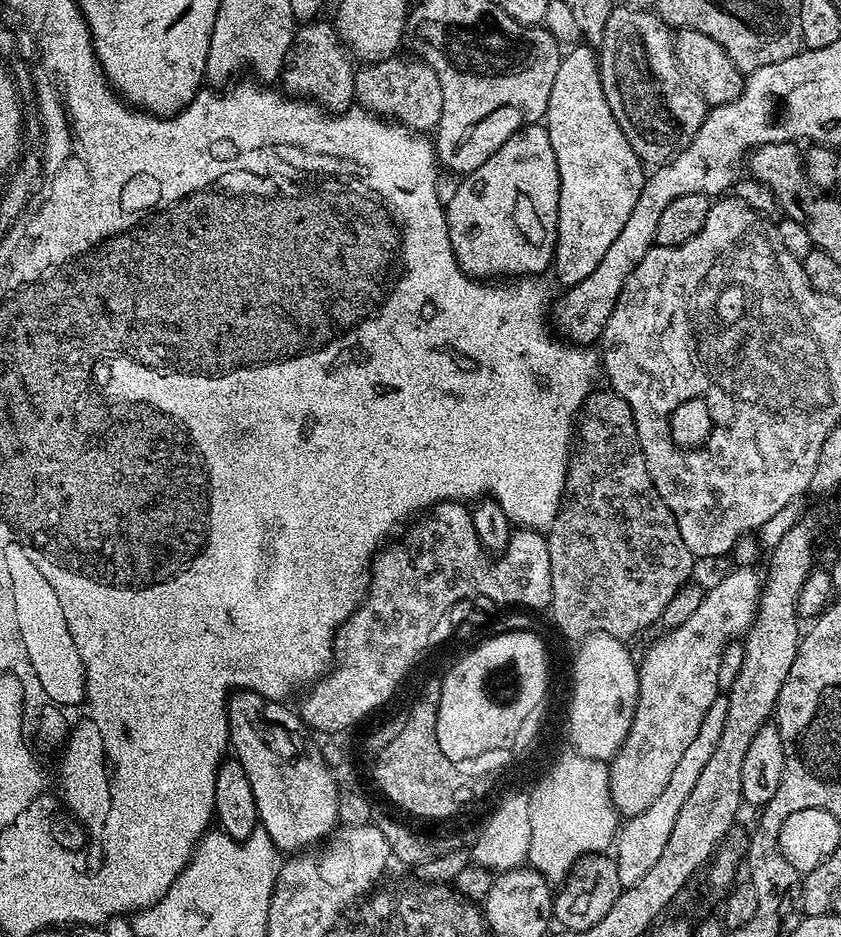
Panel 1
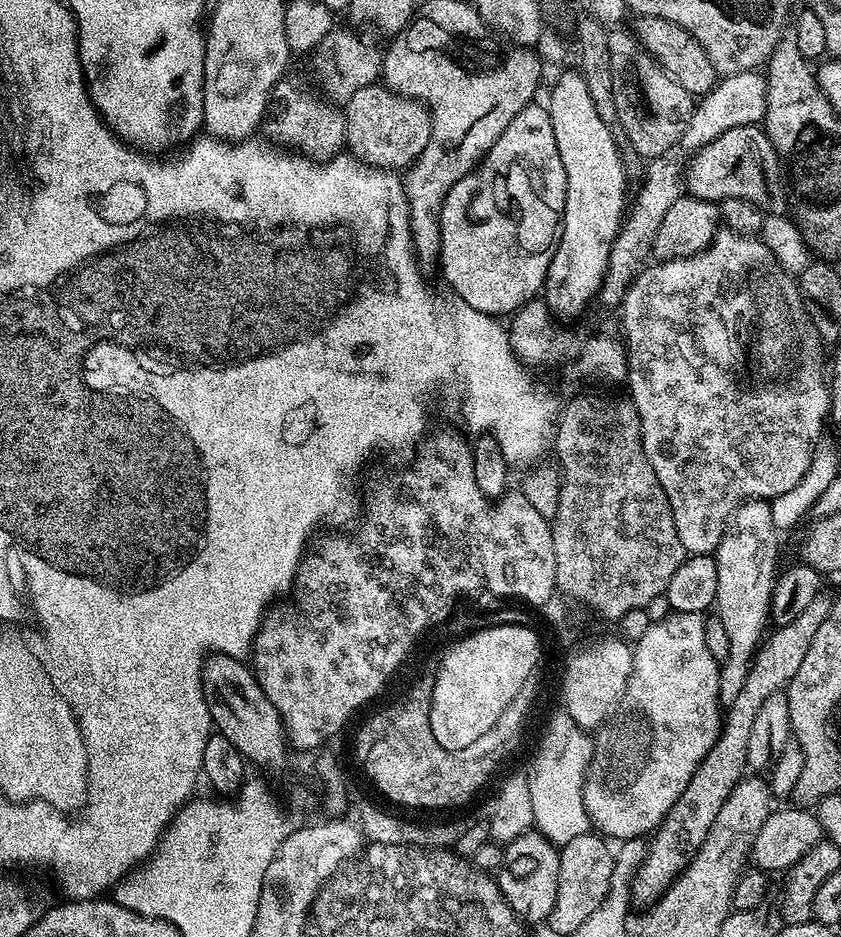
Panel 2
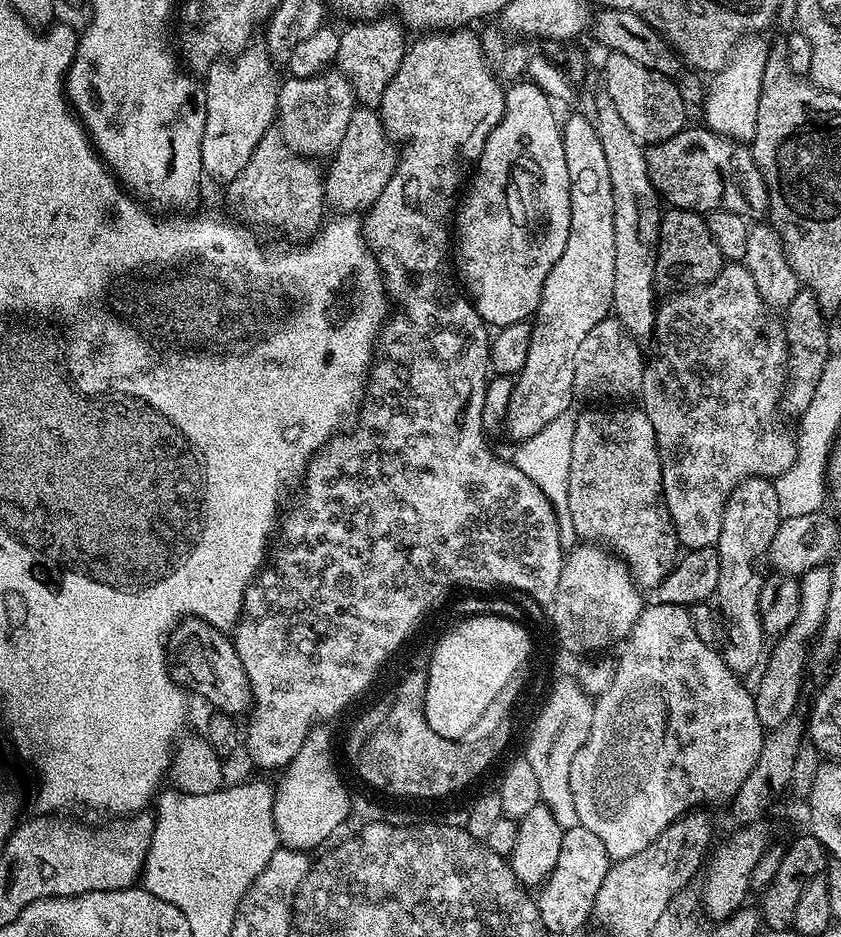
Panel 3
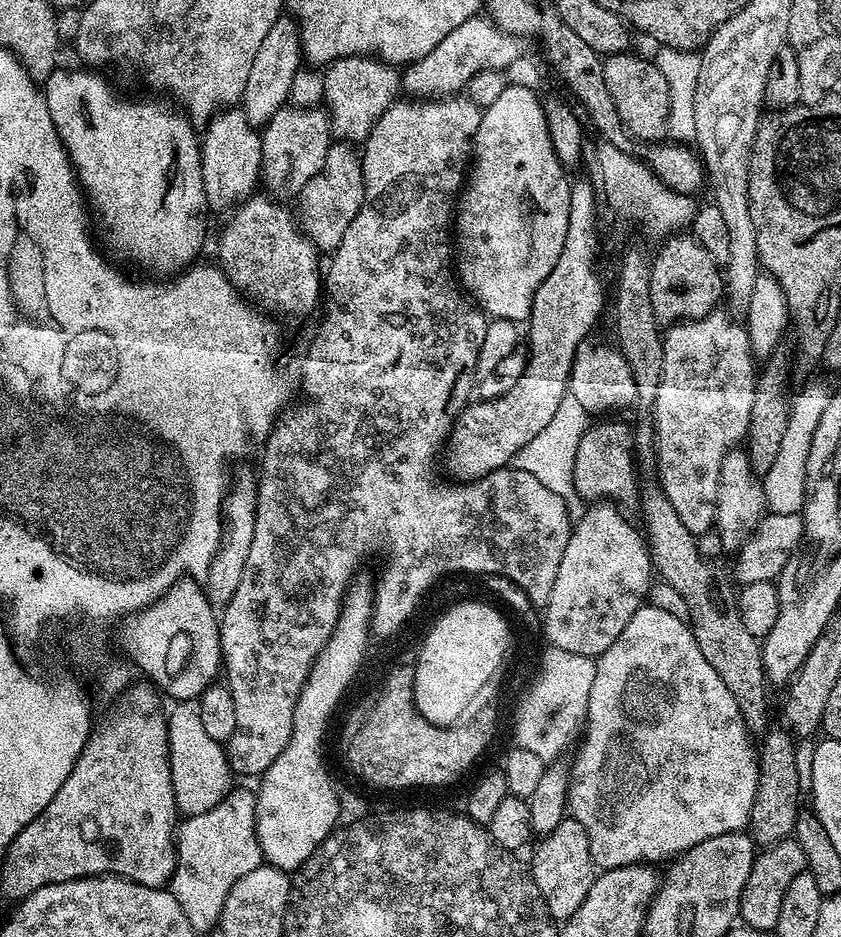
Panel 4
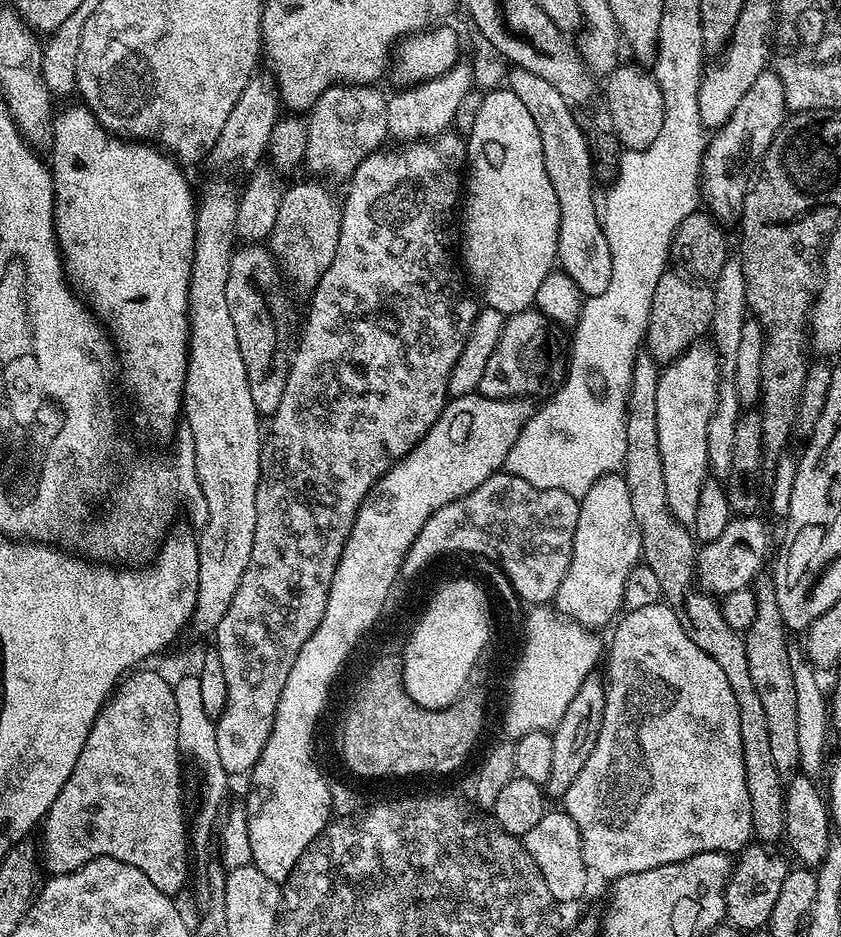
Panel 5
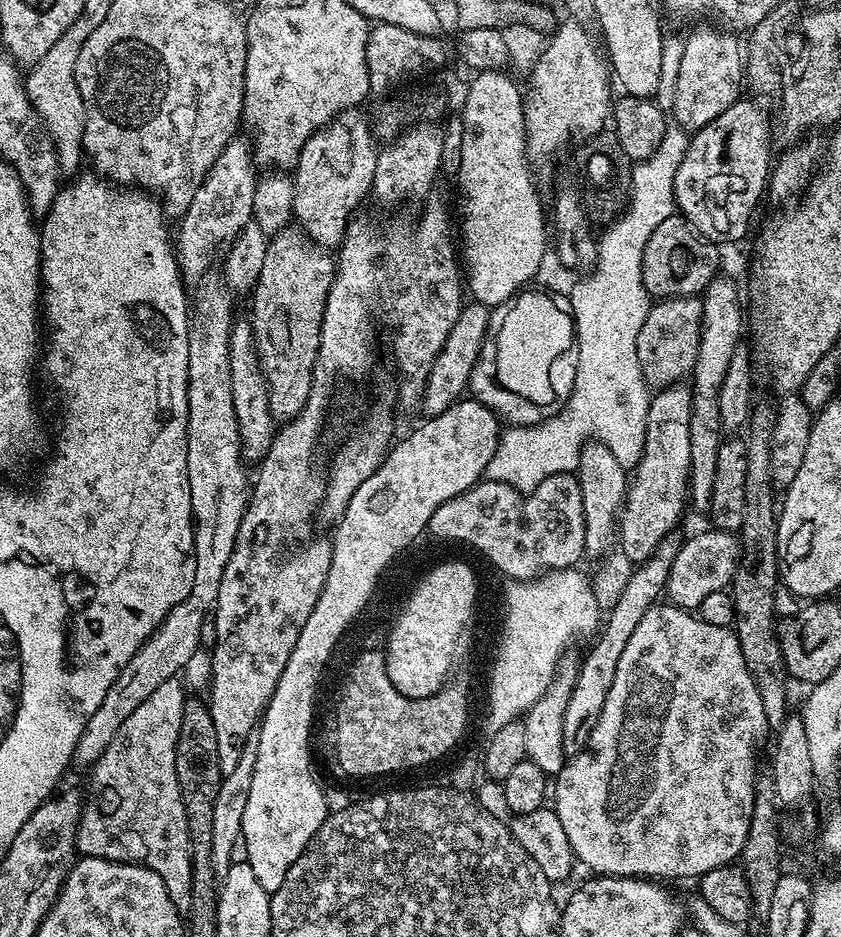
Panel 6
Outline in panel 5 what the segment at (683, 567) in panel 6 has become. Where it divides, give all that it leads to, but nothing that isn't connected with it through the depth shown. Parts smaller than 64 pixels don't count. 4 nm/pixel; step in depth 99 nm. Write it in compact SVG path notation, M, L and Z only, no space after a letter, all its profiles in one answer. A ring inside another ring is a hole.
M759 515L736 516L714 541L703 545L696 557L696 578L705 592L722 598L734 590L749 587L765 571L764 559L772 548L772 536Z

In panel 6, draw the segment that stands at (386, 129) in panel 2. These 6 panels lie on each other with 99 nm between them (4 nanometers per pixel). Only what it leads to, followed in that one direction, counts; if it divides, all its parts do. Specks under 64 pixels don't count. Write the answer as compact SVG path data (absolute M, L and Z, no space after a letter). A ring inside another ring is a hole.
M289 226L268 241L266 262L258 274L252 300L251 343L269 388L269 408L276 422L292 420L306 406L318 358L326 298L334 282L336 261L329 249L315 244L299 226Z

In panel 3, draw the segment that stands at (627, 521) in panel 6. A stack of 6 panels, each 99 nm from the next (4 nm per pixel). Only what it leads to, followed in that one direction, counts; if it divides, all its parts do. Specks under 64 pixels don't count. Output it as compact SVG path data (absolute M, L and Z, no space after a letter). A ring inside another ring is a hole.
M728 262L720 269L709 284L702 284L698 288L677 291L668 301L661 303L656 310L656 325L650 337L652 344L652 357L649 355L644 369L644 386L642 391L642 407L650 418L650 426L654 426L656 445L662 466L662 486L664 487L664 501L670 510L670 518L676 527L676 537L685 549L696 549L717 545L719 531L722 527L723 508L730 498L731 492L743 480L752 476L775 478L781 476L790 466L794 466L796 457L796 438L793 429L783 428L780 425L782 413L780 396L784 393L784 385L788 374L788 343L784 333L784 325L776 320L767 304L764 303L762 294L758 294L758 286L754 286L754 278L748 269L740 262Z

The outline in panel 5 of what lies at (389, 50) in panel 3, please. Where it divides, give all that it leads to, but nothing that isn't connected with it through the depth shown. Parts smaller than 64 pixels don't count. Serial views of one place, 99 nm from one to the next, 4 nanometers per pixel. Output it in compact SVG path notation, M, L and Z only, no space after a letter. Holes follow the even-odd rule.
M343 83L332 85L320 95L307 117L308 137L303 163L312 171L309 173L320 178L333 176L343 181L358 170L367 156L383 145L380 144L383 140L389 139L388 101L385 93L378 89L367 84Z

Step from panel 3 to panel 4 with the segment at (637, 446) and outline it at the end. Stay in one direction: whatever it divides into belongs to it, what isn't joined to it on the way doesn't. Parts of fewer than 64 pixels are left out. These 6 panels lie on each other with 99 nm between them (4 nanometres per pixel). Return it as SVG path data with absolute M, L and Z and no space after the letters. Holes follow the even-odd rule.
M608 418L605 424L593 423L582 436L582 442L578 442L578 454L574 460L574 486L577 497L586 502L621 502L620 500L632 500L636 496L636 449L632 443L633 425L623 424L620 418Z

